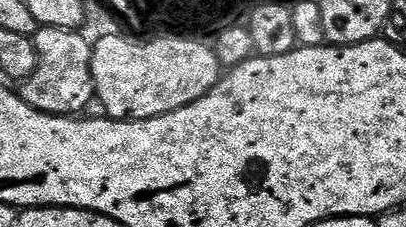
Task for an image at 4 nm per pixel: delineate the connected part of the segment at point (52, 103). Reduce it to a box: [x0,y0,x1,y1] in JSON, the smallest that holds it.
[19,27,95,117]

